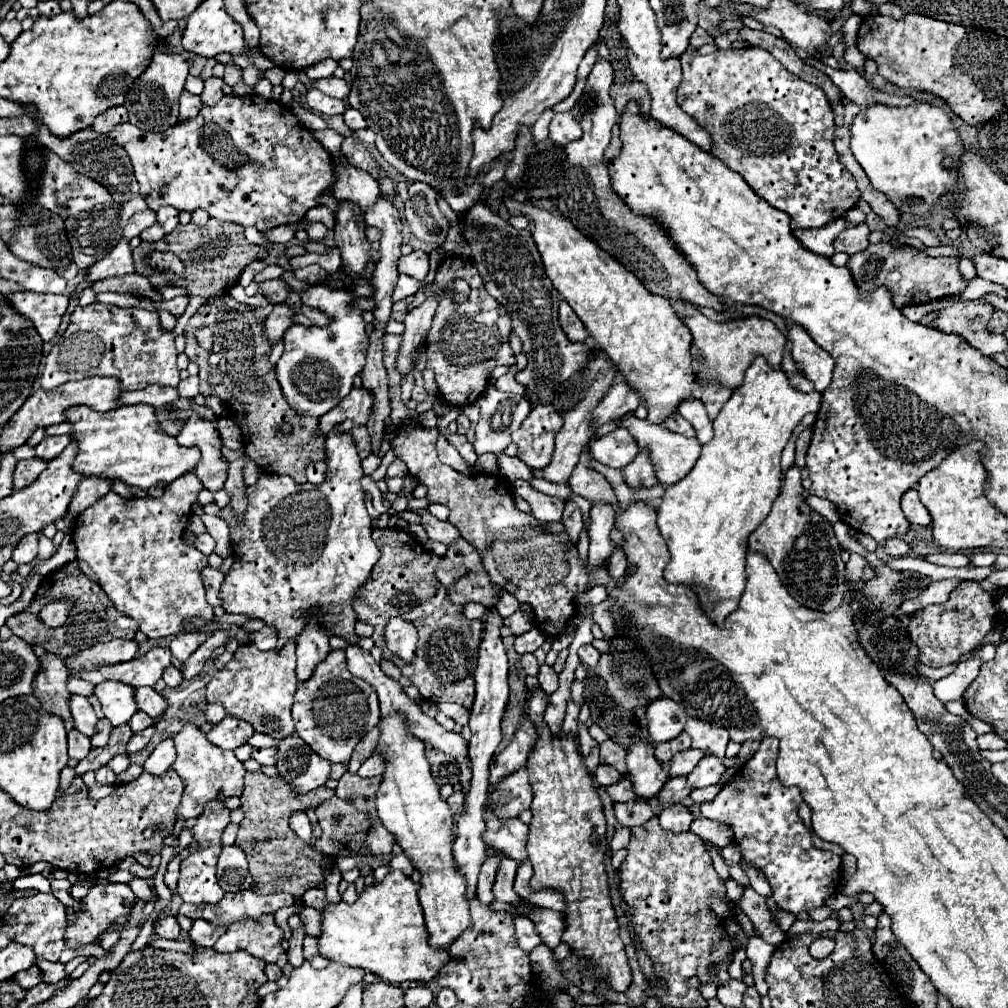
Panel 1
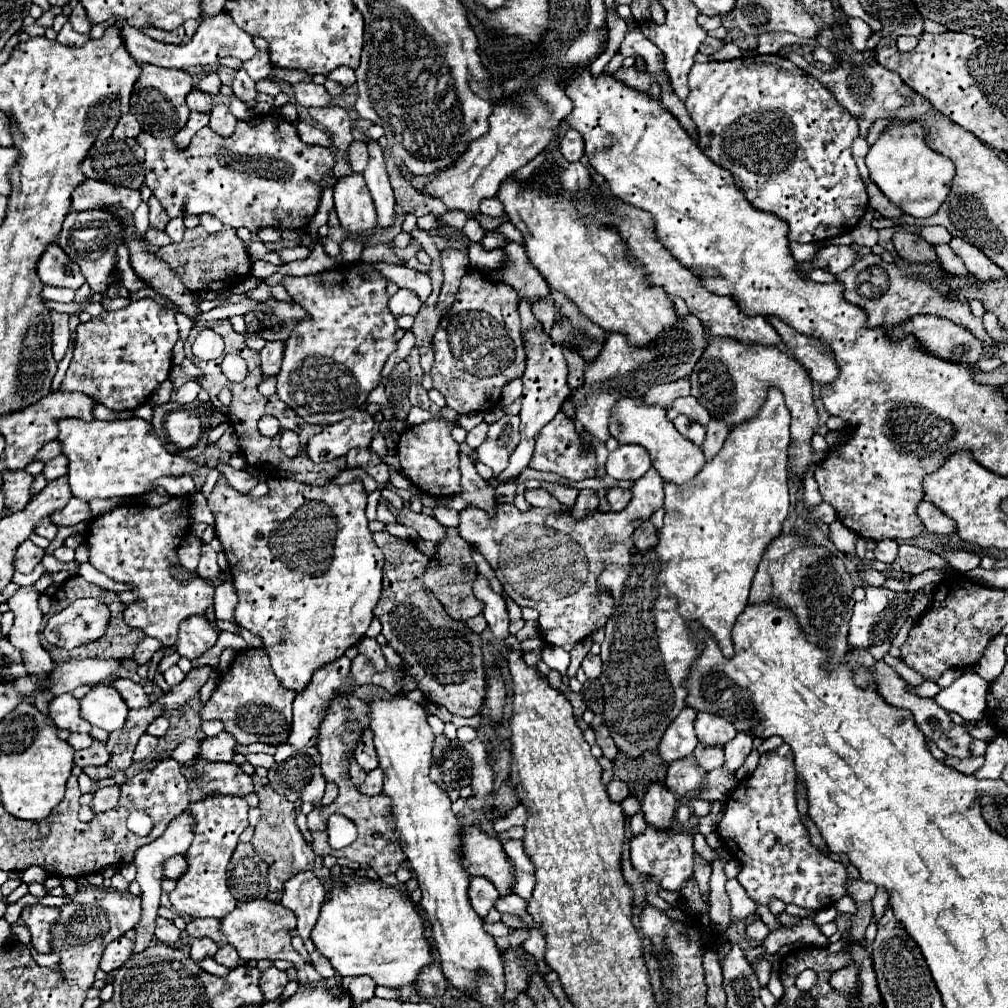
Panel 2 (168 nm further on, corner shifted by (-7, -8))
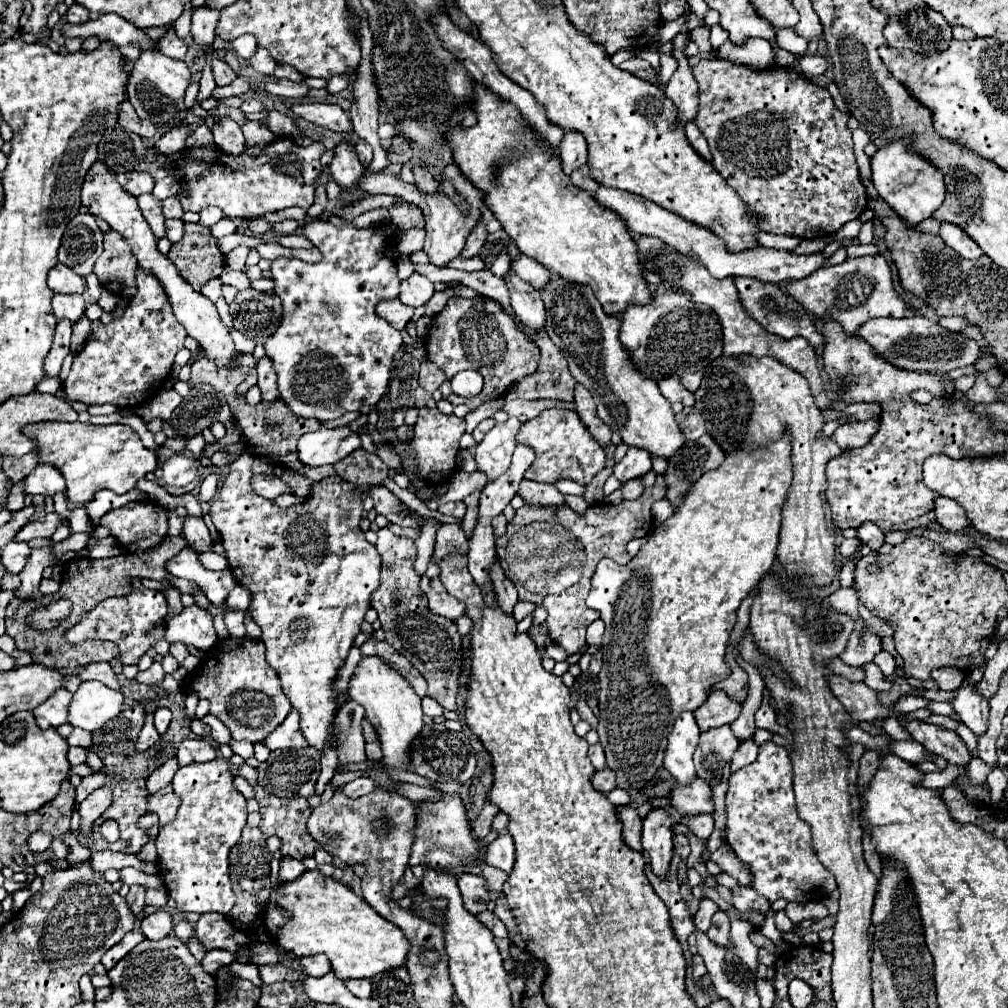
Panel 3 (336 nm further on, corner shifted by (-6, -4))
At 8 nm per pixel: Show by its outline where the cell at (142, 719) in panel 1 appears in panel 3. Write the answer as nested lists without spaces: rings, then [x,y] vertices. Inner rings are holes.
[[[158,708],[158,710],[154,712],[154,726],[156,726],[156,730],[158,730],[160,734],[166,732],[170,720],[172,720],[172,714],[170,714],[168,708]]]

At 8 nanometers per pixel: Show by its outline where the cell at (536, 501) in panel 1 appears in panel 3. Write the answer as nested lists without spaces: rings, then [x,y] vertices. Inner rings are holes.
[[[524,480],[520,484],[518,494],[524,498],[526,504],[542,504],[542,506],[546,506],[546,504],[564,504],[564,496],[552,484]]]

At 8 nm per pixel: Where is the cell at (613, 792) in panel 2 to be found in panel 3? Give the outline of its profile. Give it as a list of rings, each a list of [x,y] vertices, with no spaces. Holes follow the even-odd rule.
[[[604,768],[604,770],[598,770],[596,774],[594,774],[594,778],[592,778],[592,786],[596,788],[596,790],[600,790],[600,792],[610,792],[610,790],[614,790],[618,784],[616,784],[616,774],[614,774],[614,770],[610,770],[610,768]]]

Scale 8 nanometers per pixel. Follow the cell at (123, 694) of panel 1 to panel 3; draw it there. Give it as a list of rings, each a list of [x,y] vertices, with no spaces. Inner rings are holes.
[[[82,682],[74,692],[68,708],[68,724],[84,730],[100,730],[108,720],[114,720],[124,706],[124,696],[102,682]]]

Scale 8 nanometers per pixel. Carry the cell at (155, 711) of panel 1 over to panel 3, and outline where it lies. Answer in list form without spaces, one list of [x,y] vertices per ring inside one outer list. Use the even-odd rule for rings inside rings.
[[[98,662],[98,664],[90,664],[86,666],[78,676],[82,680],[98,680],[102,684],[106,684],[108,688],[114,688],[114,690],[120,690],[120,682],[118,682],[118,676],[112,674],[112,666],[108,662]]]

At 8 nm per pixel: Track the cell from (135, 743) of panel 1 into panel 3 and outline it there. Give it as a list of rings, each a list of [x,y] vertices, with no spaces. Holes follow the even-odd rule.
[[[151,702],[147,704],[144,709],[147,718],[146,722],[144,722],[144,726],[142,726],[142,732],[140,732],[140,736],[138,736],[138,742],[136,742],[136,750],[138,750],[138,752],[148,750],[148,748],[150,748],[150,746],[154,746],[154,744],[156,744],[156,740],[160,738],[160,734],[156,732],[156,728],[154,726],[154,712],[157,709],[157,705],[154,702]]]

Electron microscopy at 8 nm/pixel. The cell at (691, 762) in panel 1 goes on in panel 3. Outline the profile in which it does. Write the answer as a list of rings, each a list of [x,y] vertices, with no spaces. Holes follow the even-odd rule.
[[[720,726],[700,734],[700,744],[694,752],[696,774],[706,782],[730,776],[730,758],[740,746],[738,738],[732,734],[730,726]]]

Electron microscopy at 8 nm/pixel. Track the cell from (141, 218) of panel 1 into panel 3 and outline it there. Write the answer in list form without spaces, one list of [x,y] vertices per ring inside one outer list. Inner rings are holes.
[[[170,196],[162,202],[162,214],[164,214],[164,218],[182,218],[184,212],[182,212],[182,206],[176,196]]]

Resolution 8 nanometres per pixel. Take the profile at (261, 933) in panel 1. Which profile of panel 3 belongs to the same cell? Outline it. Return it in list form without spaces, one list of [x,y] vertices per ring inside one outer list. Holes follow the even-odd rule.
[[[210,950],[200,964],[202,964],[202,968],[204,968],[208,974],[214,974],[218,968],[228,966],[228,964],[232,964],[232,962],[236,962],[236,956],[230,954],[228,950]]]

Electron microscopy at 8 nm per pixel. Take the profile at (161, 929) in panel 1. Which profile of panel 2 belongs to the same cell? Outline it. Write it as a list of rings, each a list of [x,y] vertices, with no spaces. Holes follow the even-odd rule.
[[[159,916],[159,918],[155,920],[155,924],[157,924],[157,928],[155,928],[155,938],[157,938],[161,944],[175,946],[175,944],[181,942],[181,932],[179,932],[179,928],[175,928],[169,920],[165,920],[165,918]]]

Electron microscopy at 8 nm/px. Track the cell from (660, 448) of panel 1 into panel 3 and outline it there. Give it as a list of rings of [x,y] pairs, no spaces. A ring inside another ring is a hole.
[[[556,276],[542,290],[542,300],[546,304],[546,332],[568,360],[576,382],[582,382],[586,390],[590,390],[598,408],[598,418],[620,434],[624,444],[646,448],[652,456],[668,460],[676,450],[680,450],[684,436],[674,420],[670,402],[662,396],[654,380],[644,378],[630,364],[624,346],[620,346],[620,316],[604,314],[588,286]]]

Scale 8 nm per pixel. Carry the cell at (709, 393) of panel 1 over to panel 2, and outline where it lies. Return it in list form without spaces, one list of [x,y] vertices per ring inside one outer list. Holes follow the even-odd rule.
[[[711,420],[707,424],[707,436],[705,436],[705,442],[701,444],[701,450],[707,460],[711,460],[723,448],[727,434],[729,434],[729,428],[727,424],[723,424],[723,420]]]

